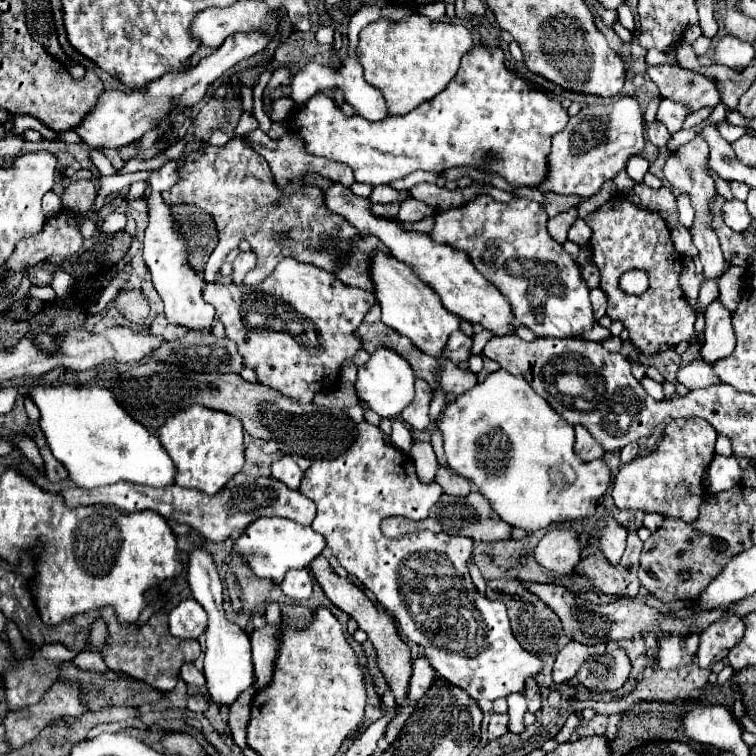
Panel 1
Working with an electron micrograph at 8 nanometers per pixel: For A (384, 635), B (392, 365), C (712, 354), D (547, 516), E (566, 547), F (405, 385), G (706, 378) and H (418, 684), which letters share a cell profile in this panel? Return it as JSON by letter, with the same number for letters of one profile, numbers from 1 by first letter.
{"A":1,"B":2,"C":3,"D":4,"E":5,"F":2,"G":6,"H":7}

